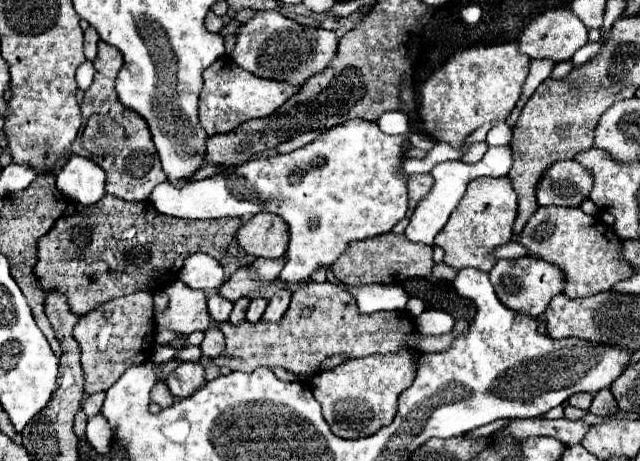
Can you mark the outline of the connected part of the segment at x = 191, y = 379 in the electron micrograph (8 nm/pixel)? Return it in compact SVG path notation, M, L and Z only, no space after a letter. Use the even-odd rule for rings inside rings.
M182 362L168 378L166 384L174 398L186 398L204 384L204 368L196 362Z

